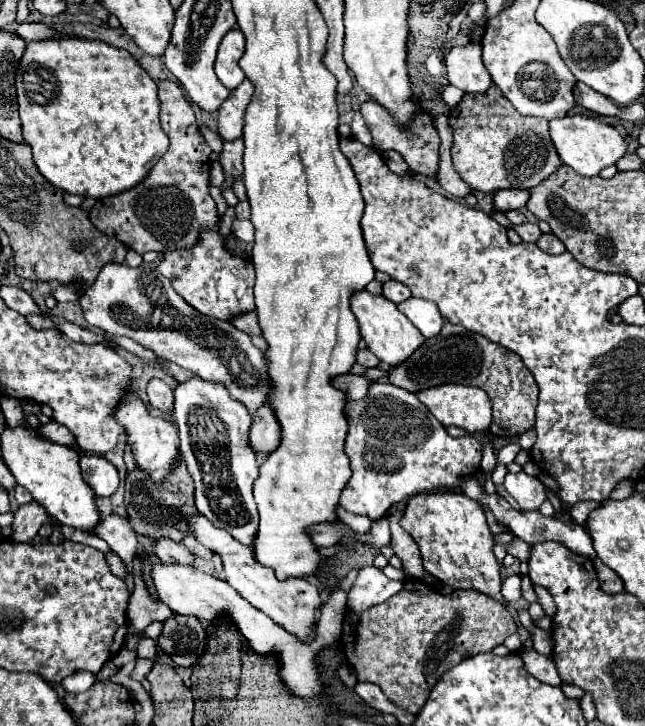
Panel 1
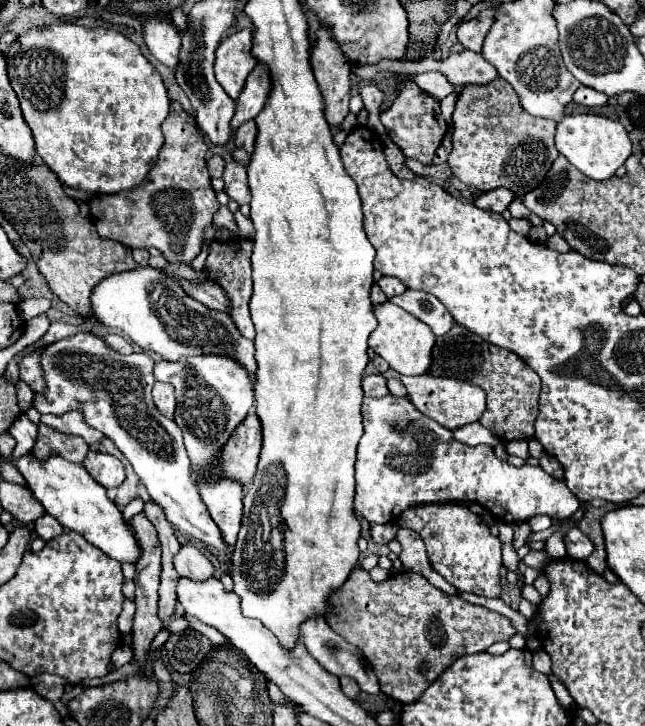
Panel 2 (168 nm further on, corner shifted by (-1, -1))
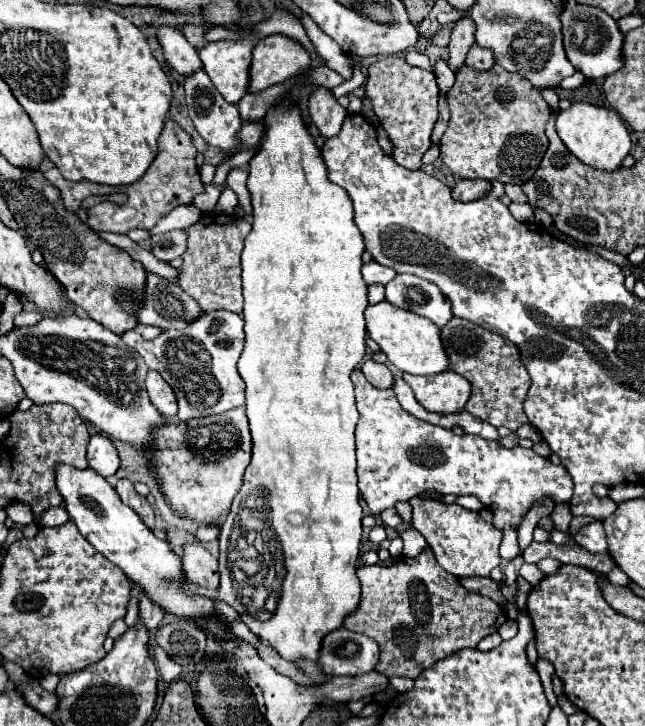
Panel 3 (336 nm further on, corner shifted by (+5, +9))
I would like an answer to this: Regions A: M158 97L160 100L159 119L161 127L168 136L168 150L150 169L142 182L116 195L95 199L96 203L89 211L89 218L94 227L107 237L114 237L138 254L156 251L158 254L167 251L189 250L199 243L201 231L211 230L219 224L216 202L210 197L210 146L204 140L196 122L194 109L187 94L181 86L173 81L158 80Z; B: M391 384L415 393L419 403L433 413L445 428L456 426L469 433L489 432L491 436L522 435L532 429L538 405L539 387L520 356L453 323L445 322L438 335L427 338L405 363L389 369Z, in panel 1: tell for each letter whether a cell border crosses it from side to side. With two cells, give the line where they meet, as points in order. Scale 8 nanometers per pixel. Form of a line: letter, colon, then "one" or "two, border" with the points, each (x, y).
A: one
B: two, border (415, 394), (421, 388), (445, 382), (479, 386), (491, 403), (489, 431)

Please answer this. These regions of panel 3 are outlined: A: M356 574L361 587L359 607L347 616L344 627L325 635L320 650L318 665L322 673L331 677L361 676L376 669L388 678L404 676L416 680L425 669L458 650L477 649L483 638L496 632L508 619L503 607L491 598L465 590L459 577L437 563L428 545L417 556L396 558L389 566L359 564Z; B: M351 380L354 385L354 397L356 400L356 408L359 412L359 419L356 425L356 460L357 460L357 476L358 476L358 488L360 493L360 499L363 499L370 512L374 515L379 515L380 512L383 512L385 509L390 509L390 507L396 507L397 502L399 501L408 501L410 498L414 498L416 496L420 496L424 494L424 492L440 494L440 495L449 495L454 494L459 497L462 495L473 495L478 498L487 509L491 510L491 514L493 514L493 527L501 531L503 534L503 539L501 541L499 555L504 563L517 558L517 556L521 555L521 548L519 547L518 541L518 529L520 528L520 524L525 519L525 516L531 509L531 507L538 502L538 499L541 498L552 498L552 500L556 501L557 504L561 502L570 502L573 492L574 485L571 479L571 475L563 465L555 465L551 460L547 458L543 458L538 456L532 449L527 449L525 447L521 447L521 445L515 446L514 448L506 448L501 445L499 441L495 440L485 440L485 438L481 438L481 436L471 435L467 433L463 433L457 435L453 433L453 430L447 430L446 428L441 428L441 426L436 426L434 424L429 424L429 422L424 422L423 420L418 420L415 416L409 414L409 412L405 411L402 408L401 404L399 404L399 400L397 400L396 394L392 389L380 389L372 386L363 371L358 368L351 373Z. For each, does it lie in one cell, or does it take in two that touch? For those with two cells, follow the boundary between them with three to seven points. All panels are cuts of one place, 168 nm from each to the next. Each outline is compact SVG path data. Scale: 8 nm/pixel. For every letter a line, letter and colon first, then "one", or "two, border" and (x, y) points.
A: two, border (344, 627), (351, 631), (368, 635), (377, 644), (379, 660), (376, 663), (376, 668)
B: one

